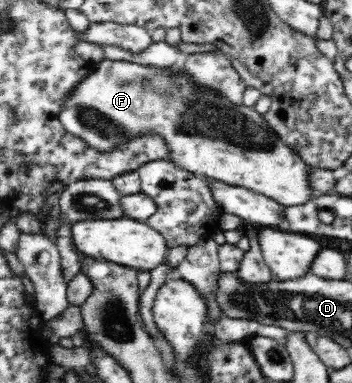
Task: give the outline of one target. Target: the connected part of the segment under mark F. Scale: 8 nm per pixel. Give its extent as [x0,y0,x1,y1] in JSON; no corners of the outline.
[58,61,314,207]

